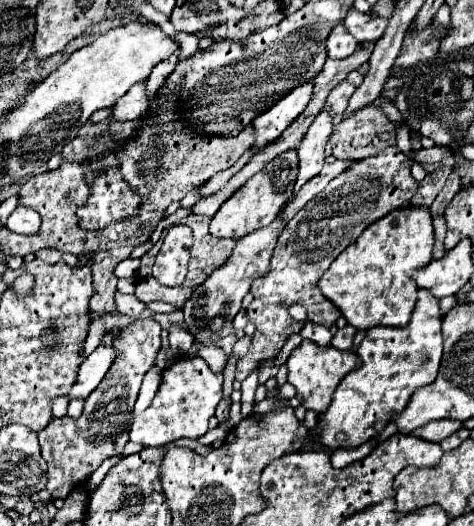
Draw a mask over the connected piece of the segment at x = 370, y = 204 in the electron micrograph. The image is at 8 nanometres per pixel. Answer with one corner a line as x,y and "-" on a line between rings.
388,147
376,157
354,161
344,173
340,173
340,177
330,181
316,199
308,201
306,207
286,225
270,259
270,271
264,277
256,279
250,289
254,299
246,313
250,321
256,323
256,333
252,335
248,353
236,365
238,381
244,381
264,361
276,359
282,351
284,341
292,333
302,331
304,323
298,323
288,315
290,305
298,303
306,307
308,321
316,325
332,327
338,321
340,311
320,293
318,281
330,267
330,263
350,243
354,243
368,225
402,207
414,197
418,183
410,175
412,163
414,161
408,155
402,155
398,147

